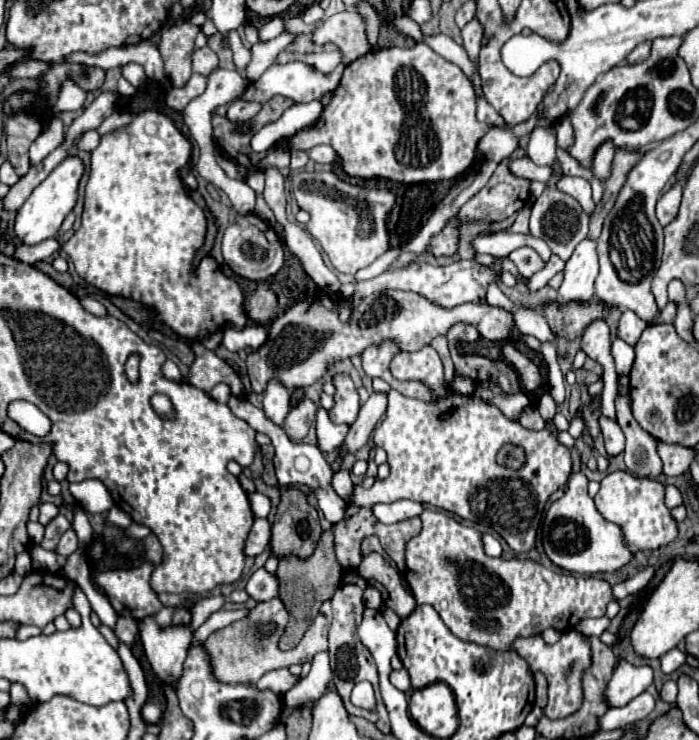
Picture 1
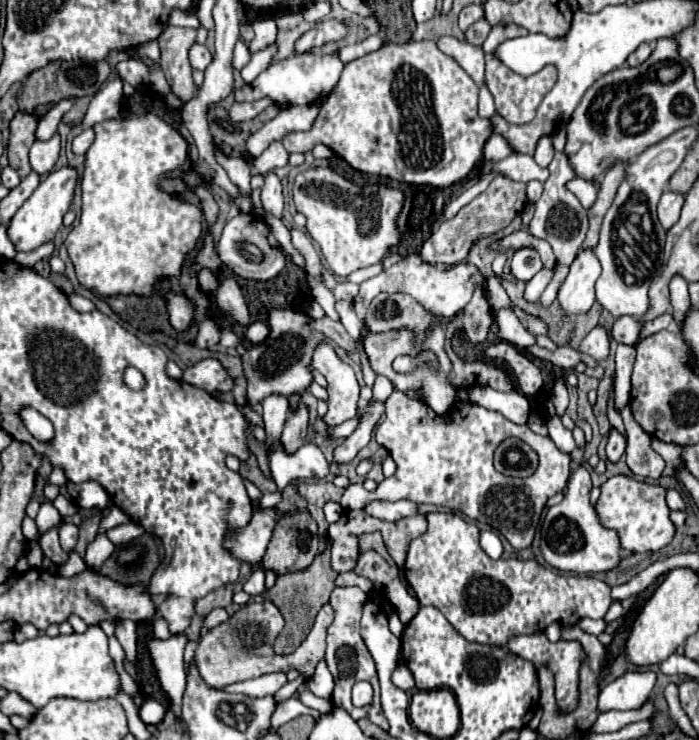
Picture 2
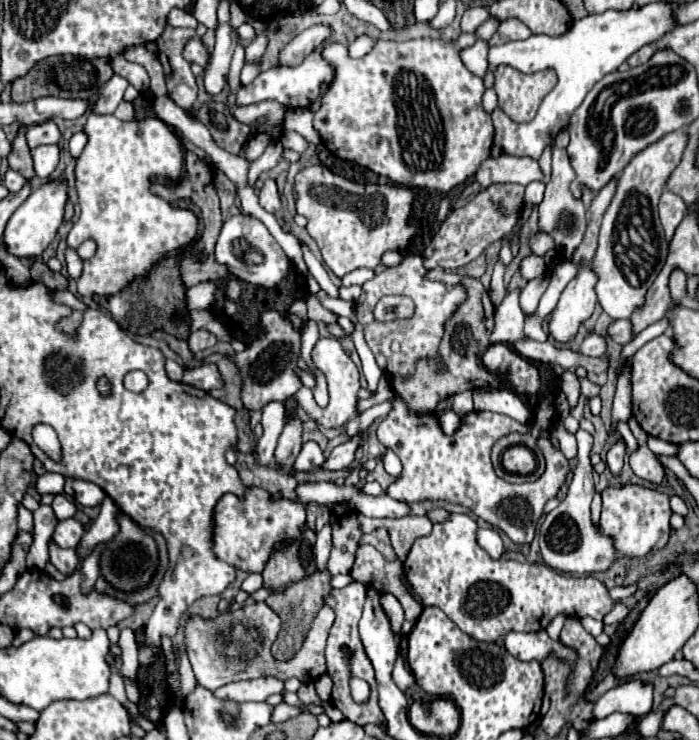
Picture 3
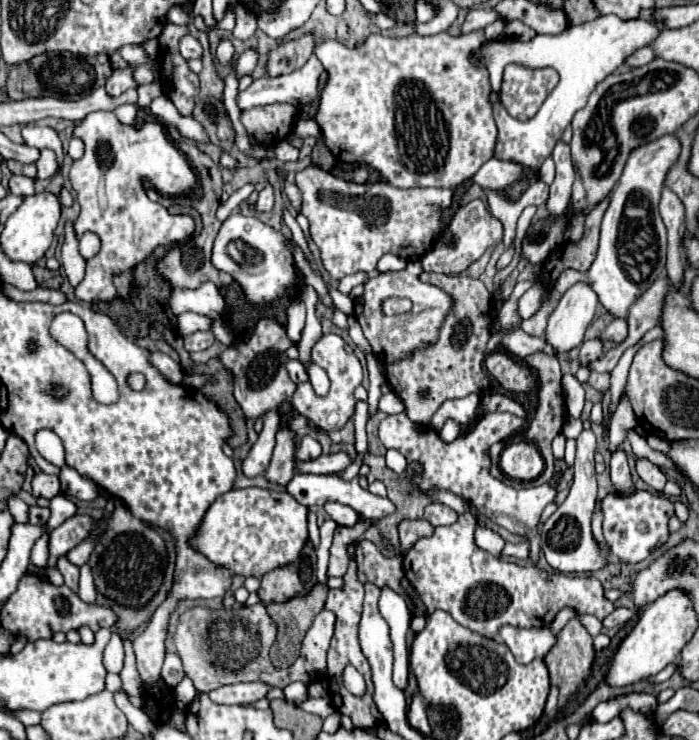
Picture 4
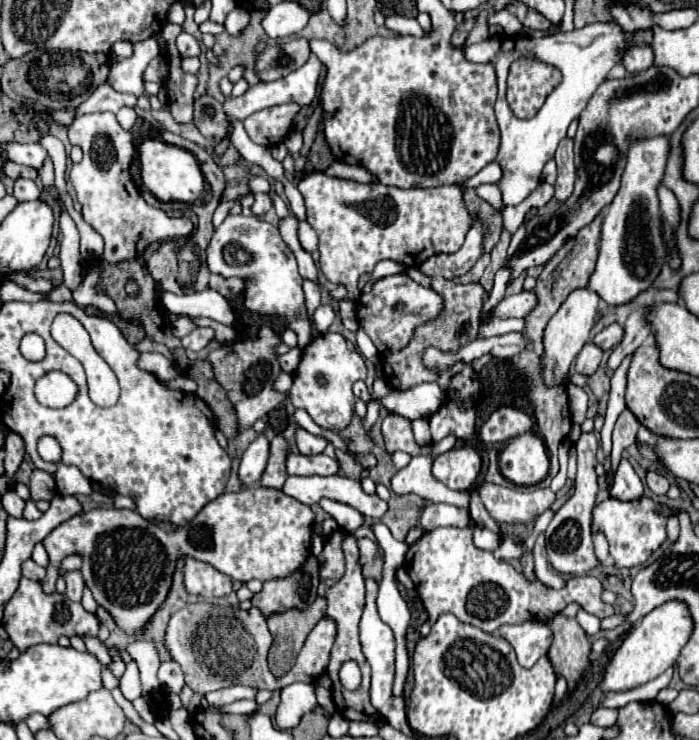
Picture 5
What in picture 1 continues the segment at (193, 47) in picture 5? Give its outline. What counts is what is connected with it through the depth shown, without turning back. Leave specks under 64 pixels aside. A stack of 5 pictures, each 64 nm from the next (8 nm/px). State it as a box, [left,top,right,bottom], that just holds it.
[192,46,220,76]

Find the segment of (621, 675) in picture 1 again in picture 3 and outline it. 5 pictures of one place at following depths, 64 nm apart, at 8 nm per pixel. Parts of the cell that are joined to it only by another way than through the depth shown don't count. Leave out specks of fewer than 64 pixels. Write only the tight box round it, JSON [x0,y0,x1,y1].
[594,678,652,718]

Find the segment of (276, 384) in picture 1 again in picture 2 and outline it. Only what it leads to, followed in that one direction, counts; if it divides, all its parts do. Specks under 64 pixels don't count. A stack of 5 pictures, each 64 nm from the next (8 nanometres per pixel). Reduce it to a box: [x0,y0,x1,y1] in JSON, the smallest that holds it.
[262,394,288,448]

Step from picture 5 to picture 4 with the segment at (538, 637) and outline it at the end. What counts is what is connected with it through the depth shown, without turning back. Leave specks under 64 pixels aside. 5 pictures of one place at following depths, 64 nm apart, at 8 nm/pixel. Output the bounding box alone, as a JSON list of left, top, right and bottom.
[500,628,556,664]

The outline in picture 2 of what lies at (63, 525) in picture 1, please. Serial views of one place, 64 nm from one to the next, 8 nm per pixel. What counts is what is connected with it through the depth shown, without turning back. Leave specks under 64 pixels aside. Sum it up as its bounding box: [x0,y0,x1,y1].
[40,524,68,566]

